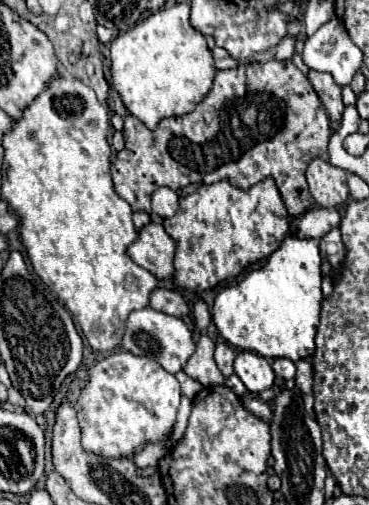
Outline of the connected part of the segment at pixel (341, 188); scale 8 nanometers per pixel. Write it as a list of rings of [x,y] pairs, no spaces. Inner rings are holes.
[[[317,157],[307,165],[307,183],[315,201],[323,207],[339,207],[349,199],[347,171]]]

